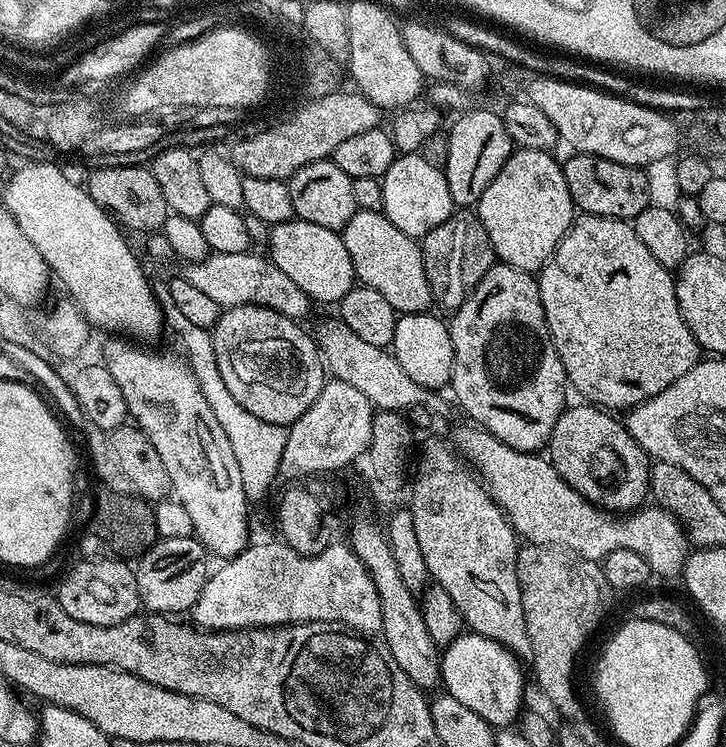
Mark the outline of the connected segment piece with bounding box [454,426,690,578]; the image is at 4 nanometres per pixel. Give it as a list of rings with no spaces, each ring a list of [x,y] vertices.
[[[467,426],[454,439],[455,447],[459,455],[478,473],[484,481],[488,493],[496,499],[496,504],[504,512],[505,518],[512,523],[517,537],[529,544],[548,544],[551,548],[562,548],[566,552],[580,555],[583,560],[603,561],[606,554],[614,550],[634,550],[650,566],[653,577],[676,576],[679,577],[684,570],[684,563],[690,555],[688,536],[684,533],[684,527],[680,521],[659,506],[641,506],[631,514],[617,514],[606,512],[603,508],[597,508],[578,490],[574,490],[561,478],[558,470],[554,470],[552,461],[535,452],[523,452],[506,446],[494,434],[490,434],[479,426]]]

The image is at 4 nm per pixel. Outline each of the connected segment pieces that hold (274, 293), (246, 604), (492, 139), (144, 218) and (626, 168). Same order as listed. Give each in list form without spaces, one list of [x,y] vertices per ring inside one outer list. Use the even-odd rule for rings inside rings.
[[[252,250],[242,254],[212,252],[205,260],[184,264],[182,275],[197,290],[203,290],[210,299],[218,302],[221,309],[257,304],[283,316],[289,316],[297,322],[303,321],[310,301],[302,286],[297,286],[289,276],[282,274],[282,270],[278,270],[278,266],[273,264],[267,255],[255,256],[254,253]]]
[[[274,538],[269,544],[249,543],[247,548],[243,548],[241,552],[237,552],[235,556],[225,559],[223,562],[225,564],[217,572],[215,569],[209,575],[208,581],[202,586],[202,594],[198,594],[198,602],[190,610],[191,623],[197,629],[222,632],[233,628],[278,628],[286,624],[305,624],[306,622],[325,620],[326,622],[345,624],[359,632],[376,634],[380,631],[380,627],[382,626],[382,602],[378,602],[378,590],[374,590],[374,582],[370,578],[366,566],[362,566],[358,554],[354,554],[347,543],[341,542],[341,544],[337,544],[337,542],[332,542],[328,545],[328,548],[322,550],[316,556],[303,556],[300,553],[296,553],[295,550],[279,539]]]
[[[476,108],[473,112],[467,112],[460,114],[465,116],[458,117],[452,128],[447,129],[448,153],[446,166],[442,170],[450,186],[450,198],[456,206],[479,205],[486,186],[498,178],[502,166],[514,151],[511,136],[504,125],[504,117],[499,111],[487,112],[484,108]]]
[[[128,165],[108,169],[93,168],[88,174],[88,196],[117,224],[125,229],[133,228],[134,231],[140,232],[139,234],[159,232],[163,229],[170,209],[162,194],[162,186],[158,186],[158,178],[154,178],[151,167]]]
[[[572,154],[567,161],[563,161],[564,177],[566,178],[566,186],[570,190],[570,198],[573,205],[581,213],[590,216],[609,216],[615,220],[627,220],[629,222],[635,220],[638,214],[642,214],[642,210],[646,210],[650,203],[648,197],[648,176],[643,167],[634,165],[620,165],[618,162],[608,161],[606,158],[588,156],[581,154]]]

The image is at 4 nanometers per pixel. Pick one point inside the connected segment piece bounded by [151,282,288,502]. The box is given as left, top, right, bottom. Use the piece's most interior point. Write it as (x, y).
(258, 446)

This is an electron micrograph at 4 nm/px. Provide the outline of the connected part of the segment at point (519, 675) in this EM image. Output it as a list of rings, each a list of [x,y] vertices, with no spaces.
[[[471,630],[465,631],[443,649],[440,657],[440,679],[443,691],[450,693],[458,702],[464,703],[478,718],[497,729],[504,730],[517,723],[524,704],[524,672],[520,669],[521,661],[508,648],[503,648],[497,640],[486,638]]]

